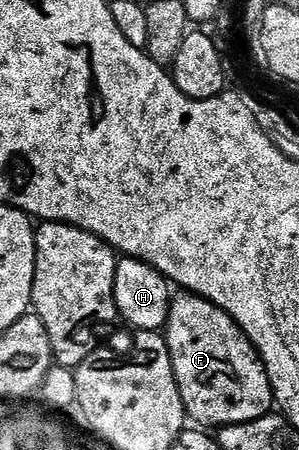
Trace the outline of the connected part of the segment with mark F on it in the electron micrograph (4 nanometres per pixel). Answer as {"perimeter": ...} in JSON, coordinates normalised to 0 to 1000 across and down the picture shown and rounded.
{"perimeter":[[[605,647],[565,671],[565,707],[545,733],[545,747],[565,784],[579,793],[579,822],[585,842],[599,851],[599,878],[619,898],[622,920],[645,927],[662,947],[796,944],[826,936],[849,936],[883,927],[916,907],[913,862],[900,849],[900,836],[886,822],[873,793],[860,787],[860,773],[826,753],[826,744],[719,673],[679,664],[666,656],[629,647]]]}

